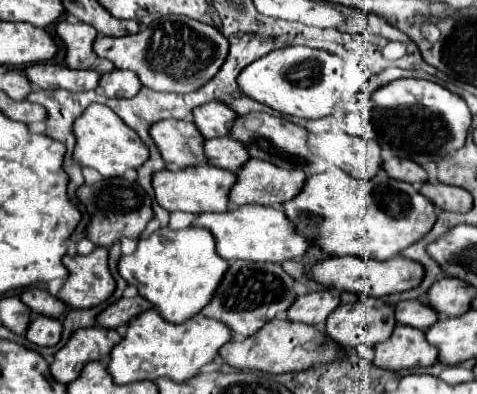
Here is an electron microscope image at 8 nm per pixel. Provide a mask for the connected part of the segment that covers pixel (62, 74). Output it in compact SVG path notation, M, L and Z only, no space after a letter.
M52 62L30 64L24 68L24 74L38 88L64 88L72 92L94 90L100 78L96 70L72 70Z

